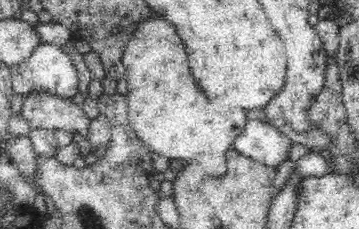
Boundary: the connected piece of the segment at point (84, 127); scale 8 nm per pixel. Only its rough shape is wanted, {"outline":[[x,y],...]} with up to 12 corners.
{"outline":[[49,93],[23,100],[21,115],[31,130],[90,134],[80,105]]}

